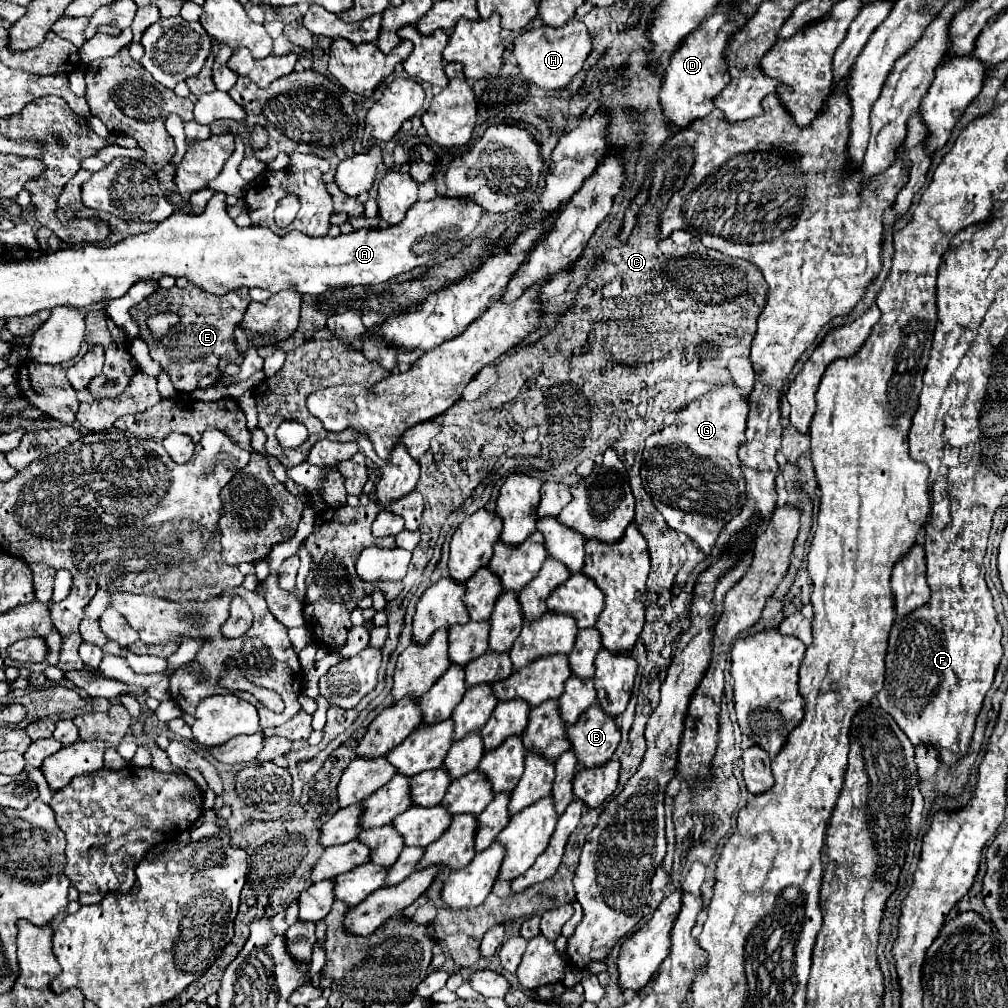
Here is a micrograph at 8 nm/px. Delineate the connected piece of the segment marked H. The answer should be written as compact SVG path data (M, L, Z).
M577 19L569 21L569 25L559 29L543 25L539 29L525 31L517 35L513 41L513 55L517 59L523 77L529 83L547 91L565 89L571 83L571 79L581 71L589 53L591 53L591 35L587 27Z

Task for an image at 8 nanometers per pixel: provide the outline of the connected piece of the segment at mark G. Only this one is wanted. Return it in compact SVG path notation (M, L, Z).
M717 387L715 391L703 395L679 411L677 419L669 427L653 433L647 439L647 447L643 451L643 487L653 499L653 505L671 529L689 535L705 555L711 553L723 527L745 505L745 479L741 477L737 449L745 443L747 413L749 405L741 397L739 387Z

